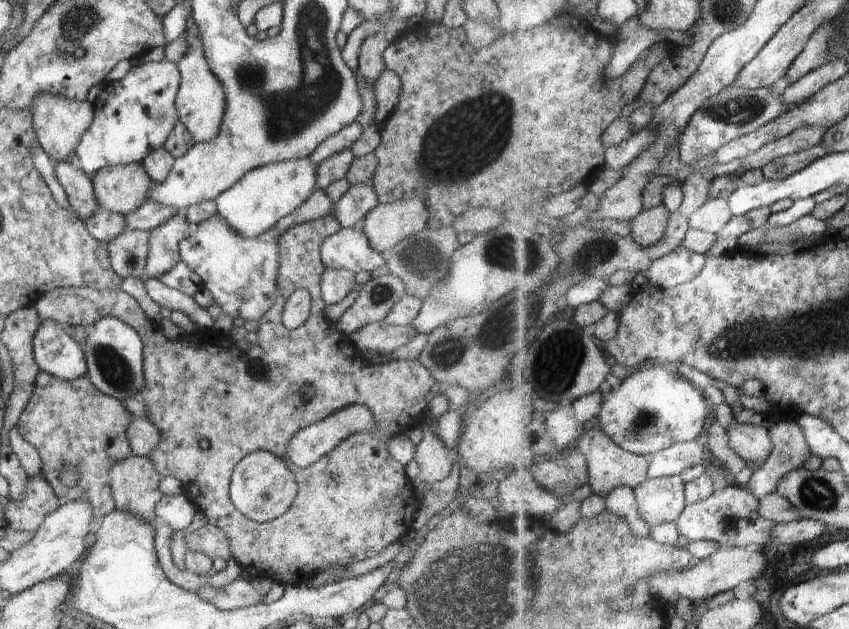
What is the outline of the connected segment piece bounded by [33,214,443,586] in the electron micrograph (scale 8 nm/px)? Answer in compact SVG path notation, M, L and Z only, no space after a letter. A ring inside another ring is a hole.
M326 214L324 218L310 220L310 222L303 222L302 224L296 224L296 226L292 226L292 228L288 228L288 230L286 230L280 238L278 238L278 248L280 248L280 258L278 258L278 278L276 278L276 282L278 282L278 298L274 298L274 306L270 306L270 310L268 310L268 312L266 312L266 314L264 314L264 316L262 316L262 318L258 321L257 337L258 344L263 350L263 354L260 357L262 358L261 362L264 366L264 374L256 374L256 372L254 372L253 365L251 364L251 358L244 351L238 350L235 346L235 342L231 339L231 336L228 333L221 333L220 331L214 329L203 329L194 334L183 333L177 338L172 338L172 340L170 340L170 338L166 338L166 336L162 333L161 325L156 321L149 319L147 314L142 310L142 307L138 306L138 302L136 302L134 298L132 298L129 294L126 294L120 288L96 290L86 287L68 287L50 290L50 292L46 292L46 294L44 294L44 296L42 296L42 298L40 298L40 300L38 300L38 302L36 302L33 306L41 316L43 322L55 323L58 321L60 325L66 326L67 328L76 325L90 327L95 320L98 320L98 318L113 316L114 318L118 318L118 320L122 320L122 322L128 324L130 328L133 328L138 333L138 336L140 336L143 342L144 378L146 378L146 386L142 388L142 392L139 394L139 400L143 401L143 404L146 407L146 416L148 416L147 419L152 422L154 426L158 426L158 430L160 430L160 444L158 444L160 448L152 450L152 452L150 452L147 456L150 458L152 464L154 464L154 470L156 470L156 472L158 472L158 474L162 477L174 476L176 480L180 480L180 482L182 482L184 496L185 493L189 494L188 488L192 488L192 490L194 490L194 486L196 486L196 492L192 492L193 494L190 493L190 498L192 498L191 500L193 501L195 508L206 514L208 524L217 526L220 530L222 530L222 532L225 532L229 540L229 546L231 548L233 559L241 567L244 566L244 568L257 568L258 570L262 570L264 571L262 572L264 576L268 576L268 578L276 580L276 582L280 582L280 584L284 585L306 585L309 580L312 580L312 578L314 578L320 570L324 570L326 566L354 564L354 562L360 562L364 559L376 556L376 554L380 554L384 548L398 541L400 537L412 530L411 524L414 511L420 504L419 497L415 493L410 478L405 474L405 466L396 462L396 460L388 454L386 444L388 444L388 438L390 438L392 434L405 433L406 431L417 427L420 423L424 423L429 417L430 408L428 408L428 405L432 402L432 399L435 396L438 396L443 391L443 386L432 378L432 374L428 372L427 368L422 366L419 359L390 359L380 364L367 362L363 353L358 351L354 346L354 343L351 341L351 337L349 335L342 334L342 332L338 332L338 330L336 330L336 325L329 319L325 318L325 314L323 312L326 309L326 304L323 301L319 282L320 278L322 278L322 272L324 272L325 267L321 261L321 246L326 238L330 235L336 234L340 229L342 229L342 226L340 226L338 218L334 218L334 214ZM300 288L302 290L306 290L306 292L309 292L310 294L310 318L308 318L308 322L306 322L304 326L299 326L296 330L292 330L284 326L282 322L282 313L286 300L288 300L290 294ZM354 405L366 406L366 408L370 410L370 414L374 416L374 422L376 422L374 430L370 430L370 432L360 432L360 434L350 434L348 438L342 440L342 442L340 442L340 444L338 444L329 454L322 456L320 460L311 464L308 468L299 468L290 460L290 458L288 458L288 456L286 456L288 442L290 442L290 440L294 438L294 435L298 434L300 430L304 430L313 424L318 424L318 422L324 420L330 415L333 415L335 412ZM256 450L268 450L268 452L272 452L274 456L278 456L278 458L286 464L286 468L294 474L296 484L298 484L299 487L299 490L296 493L296 498L294 498L292 506L288 508L288 512L284 512L282 516L278 516L278 518L275 518L267 523L252 522L250 518L246 518L244 514L240 514L240 512L234 508L234 505L229 497L229 482L231 481L231 476L236 464L238 464L244 456L248 456L248 454L256 452Z

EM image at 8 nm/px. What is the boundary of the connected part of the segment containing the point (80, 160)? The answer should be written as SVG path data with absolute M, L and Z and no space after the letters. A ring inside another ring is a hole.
M164 58L160 62L133 66L122 80L103 84L103 88L94 102L94 118L92 118L90 128L82 134L82 138L76 146L75 162L86 175L91 177L93 173L108 168L108 166L143 164L144 158L150 152L165 146L166 140L170 138L170 132L180 122L175 103L179 80L179 70L176 64Z

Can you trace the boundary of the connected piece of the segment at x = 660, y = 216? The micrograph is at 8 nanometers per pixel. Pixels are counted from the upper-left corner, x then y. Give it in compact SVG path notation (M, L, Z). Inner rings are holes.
M661 204L652 210L645 210L634 219L633 239L642 246L660 244L668 234L671 214L666 204Z

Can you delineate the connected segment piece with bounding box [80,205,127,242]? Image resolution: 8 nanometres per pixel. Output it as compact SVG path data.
M98 205L98 210L92 214L92 218L81 218L90 234L100 242L114 242L116 236L127 231L126 222L121 214L114 214L110 210Z

